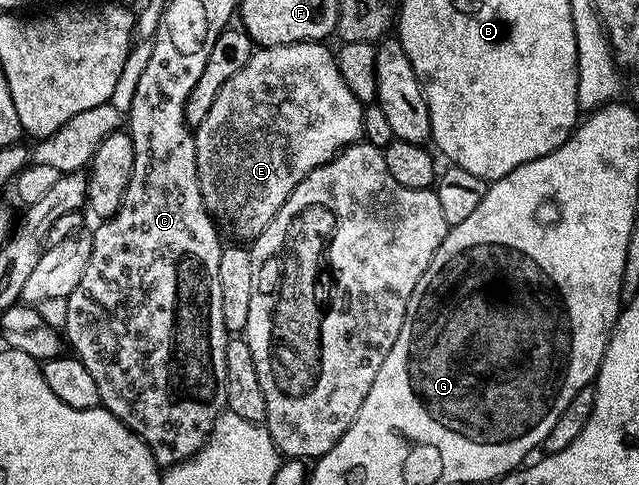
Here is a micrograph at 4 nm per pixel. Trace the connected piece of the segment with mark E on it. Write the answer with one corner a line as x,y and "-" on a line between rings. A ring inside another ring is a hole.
295,42
285,46
265,46
253,49
250,60
246,60
246,64
242,64
242,69
234,72
234,76
230,76
230,80
226,80
226,84
222,84
218,96
214,96
214,104
210,104
210,112
206,112
206,120
202,120
202,124
195,127
198,184
202,188
202,200
206,204
208,213
212,215
212,221
223,229
225,226
236,237
233,239
256,239
264,231
266,224
270,224
270,220
274,220
274,216
278,216
278,212
282,208
282,204
286,204
290,192
294,192
294,188
307,174
314,172
314,168
329,162
341,150
345,150
346,147
363,139
362,116
365,103
357,100
354,92
350,92
350,88
346,88
346,80
342,80
342,72
338,70
335,53
331,49
328,51
326,47
324,42

